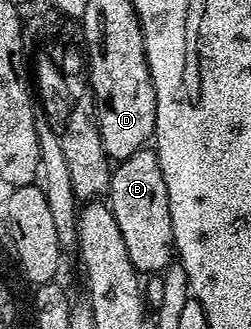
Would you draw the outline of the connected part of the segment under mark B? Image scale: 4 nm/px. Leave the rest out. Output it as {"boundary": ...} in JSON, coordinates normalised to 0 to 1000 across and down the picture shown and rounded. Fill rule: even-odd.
{"boundary":[[[566,453],[518,477],[474,486],[450,517],[446,547],[430,565],[422,614],[454,647],[454,672],[470,672],[470,696],[486,708],[486,733],[502,733],[502,769],[518,769],[518,805],[562,839],[586,842],[618,830],[645,830],[689,796],[693,696],[677,666],[677,587],[661,581],[661,538],[645,532],[645,502],[629,489],[618,456]]]}

